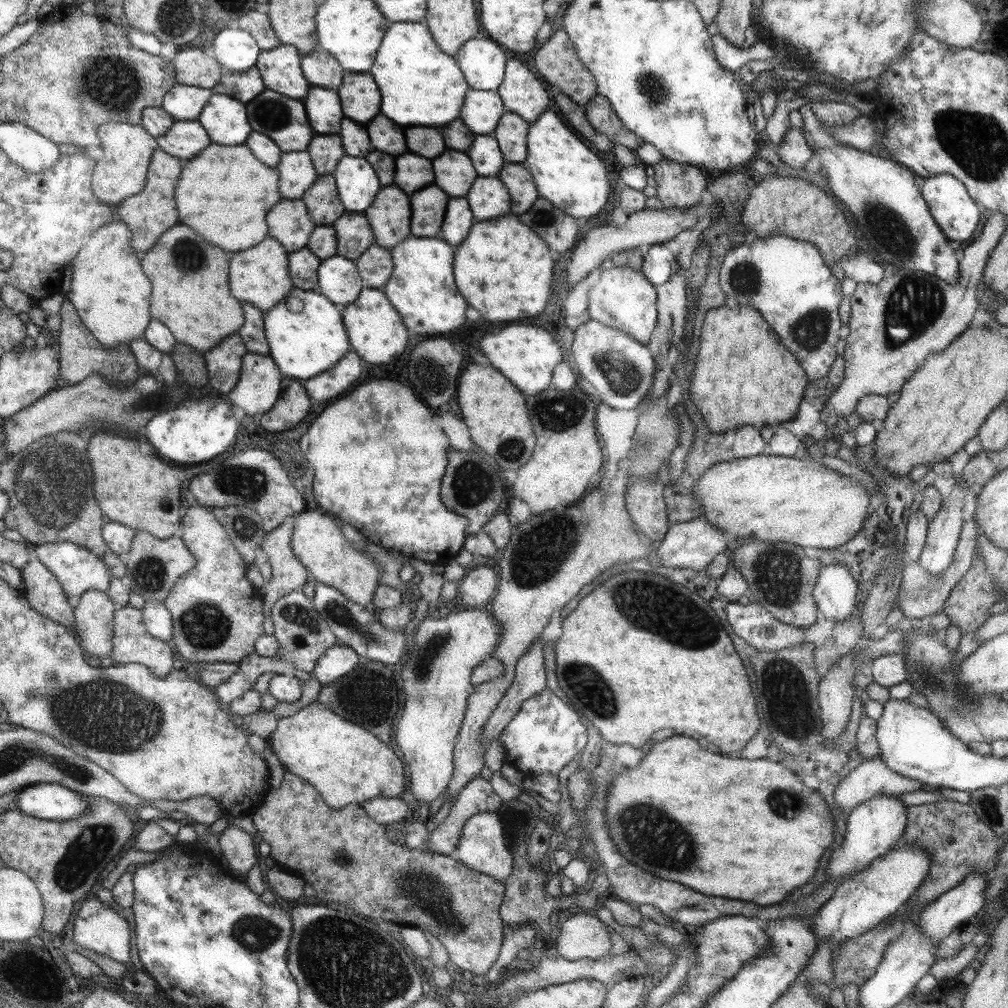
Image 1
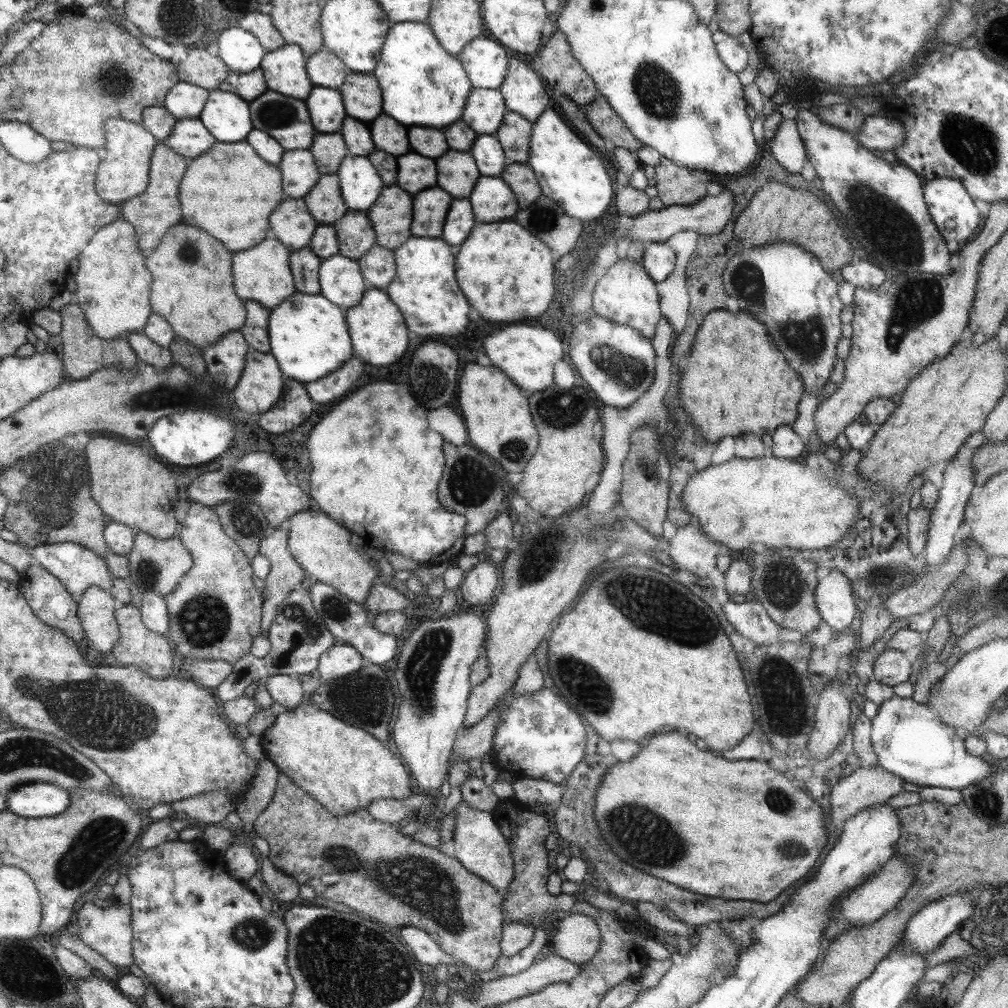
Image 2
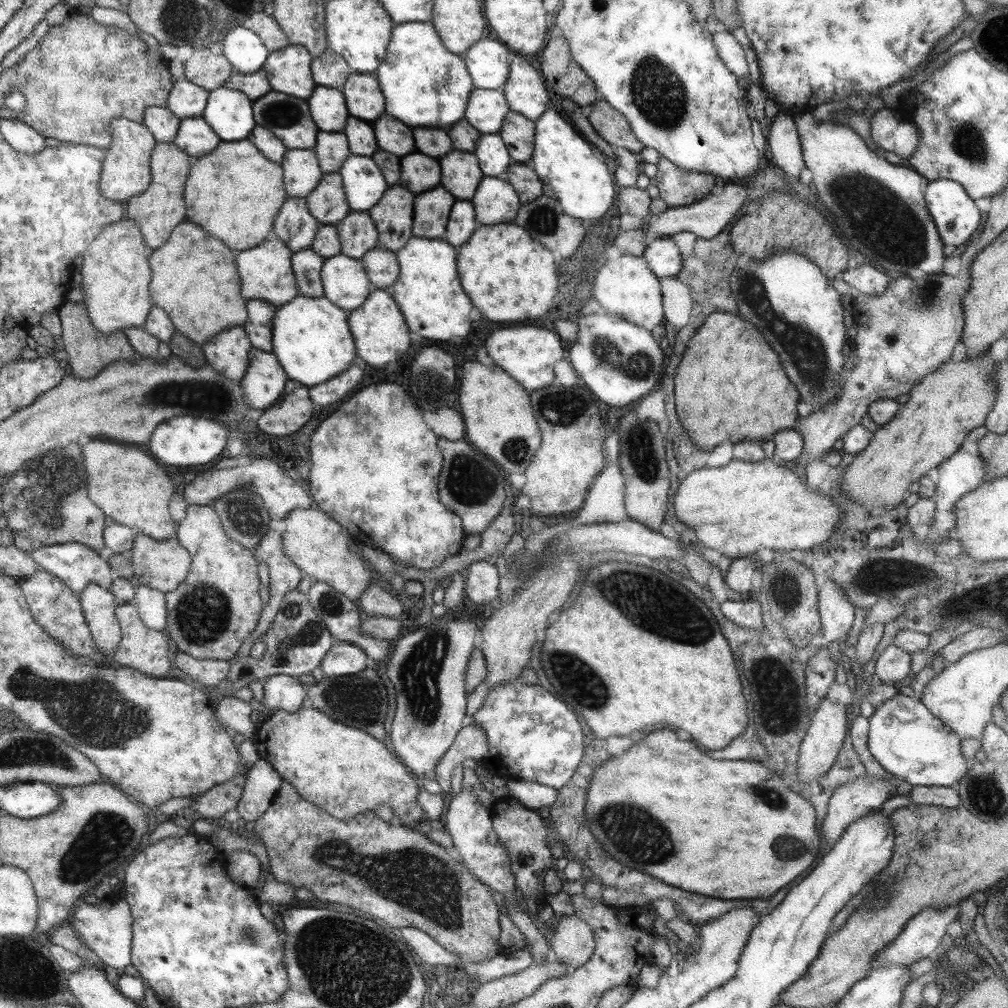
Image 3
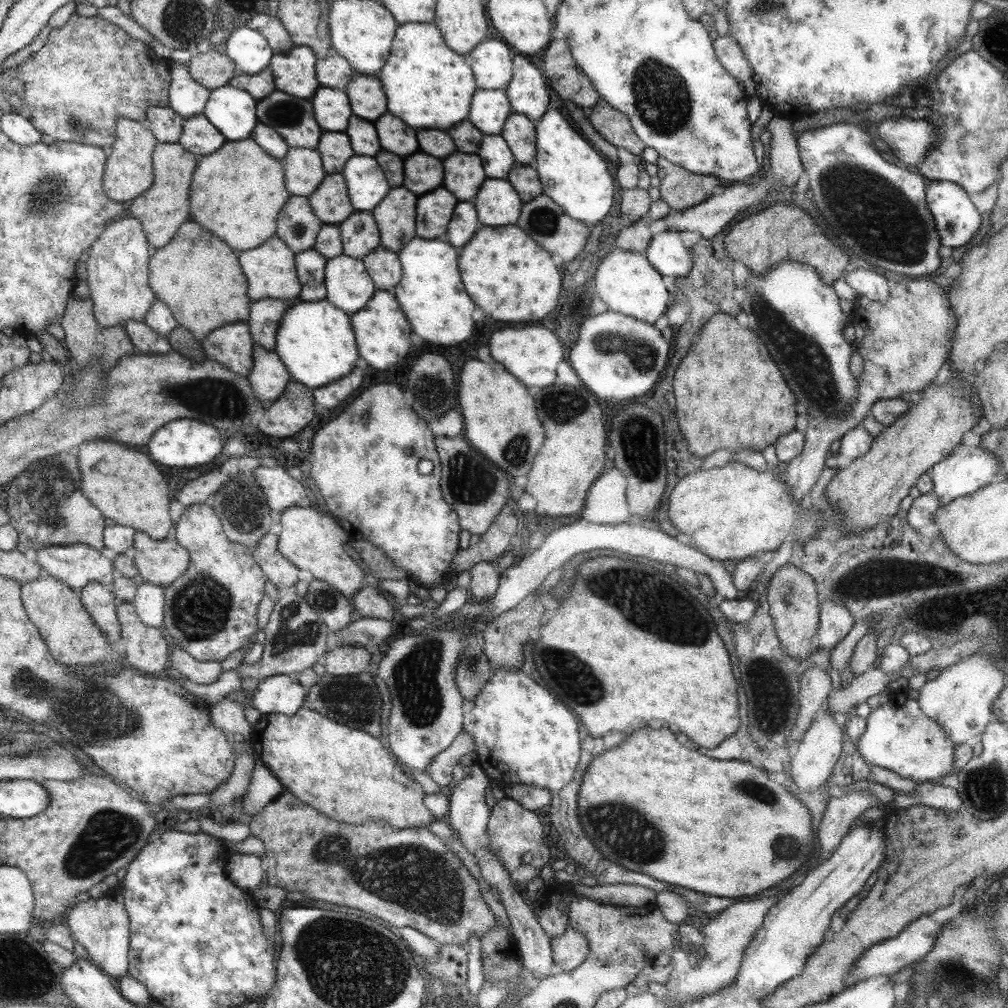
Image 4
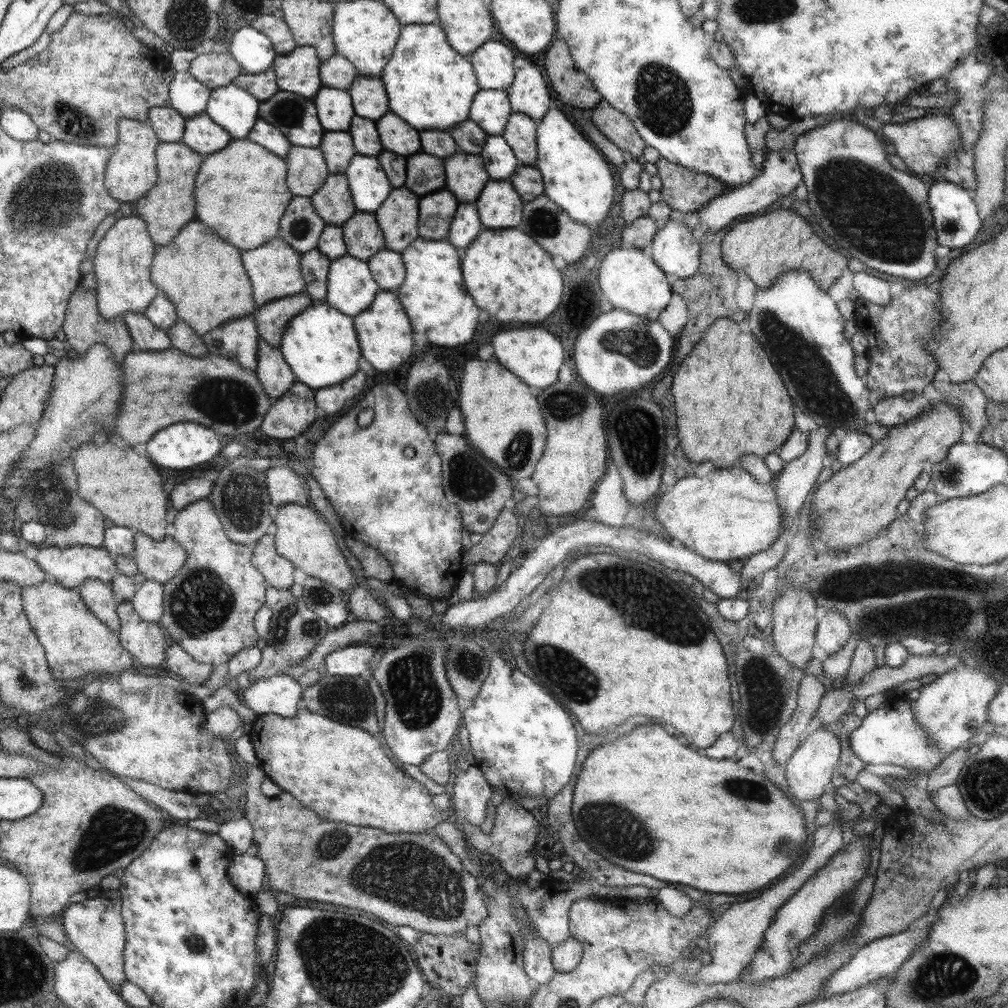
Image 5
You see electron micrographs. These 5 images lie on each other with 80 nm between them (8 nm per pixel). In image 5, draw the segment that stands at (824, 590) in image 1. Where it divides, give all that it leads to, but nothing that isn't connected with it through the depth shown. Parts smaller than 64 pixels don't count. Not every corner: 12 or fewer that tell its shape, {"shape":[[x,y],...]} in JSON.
{"shape":[[823,611],[815,643],[825,654],[845,647],[852,632],[847,619]]}

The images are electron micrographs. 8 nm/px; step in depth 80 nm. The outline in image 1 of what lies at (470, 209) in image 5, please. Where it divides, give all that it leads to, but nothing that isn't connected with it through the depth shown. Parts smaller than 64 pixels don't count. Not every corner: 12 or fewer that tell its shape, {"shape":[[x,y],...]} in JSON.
{"shape":[[465,197],[447,203],[441,233],[447,244],[463,242],[474,216]]}

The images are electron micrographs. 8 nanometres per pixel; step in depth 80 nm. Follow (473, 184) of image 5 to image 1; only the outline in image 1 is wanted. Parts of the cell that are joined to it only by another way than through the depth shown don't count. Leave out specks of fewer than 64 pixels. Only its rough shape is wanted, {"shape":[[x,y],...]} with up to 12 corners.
{"shape":[[446,149],[430,161],[434,185],[465,197],[478,173],[465,152]]}

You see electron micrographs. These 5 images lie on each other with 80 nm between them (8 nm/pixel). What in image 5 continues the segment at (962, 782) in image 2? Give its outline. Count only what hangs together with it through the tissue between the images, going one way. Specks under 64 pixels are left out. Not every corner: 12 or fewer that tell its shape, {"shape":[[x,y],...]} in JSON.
{"shape":[[910,700],[867,713],[848,746],[865,765],[927,774],[943,758]]}

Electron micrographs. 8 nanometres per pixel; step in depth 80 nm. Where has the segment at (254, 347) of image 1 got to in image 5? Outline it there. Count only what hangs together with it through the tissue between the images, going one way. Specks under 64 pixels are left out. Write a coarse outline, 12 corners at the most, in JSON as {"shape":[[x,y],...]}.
{"shape":[[304,291],[258,306],[259,339],[278,347],[292,316],[315,301]]}

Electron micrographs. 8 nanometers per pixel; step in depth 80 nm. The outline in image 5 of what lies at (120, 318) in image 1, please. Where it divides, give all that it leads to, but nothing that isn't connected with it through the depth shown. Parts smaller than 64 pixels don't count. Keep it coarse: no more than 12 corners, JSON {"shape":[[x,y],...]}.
{"shape":[[116,221],[94,256],[107,320],[158,294],[146,221]]}

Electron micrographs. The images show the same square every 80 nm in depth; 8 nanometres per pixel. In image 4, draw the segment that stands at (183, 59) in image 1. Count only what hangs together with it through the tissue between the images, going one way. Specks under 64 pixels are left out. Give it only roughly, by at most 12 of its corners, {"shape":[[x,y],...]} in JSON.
{"shape":[[213,48],[194,52],[186,67],[210,91],[238,73],[234,61]]}

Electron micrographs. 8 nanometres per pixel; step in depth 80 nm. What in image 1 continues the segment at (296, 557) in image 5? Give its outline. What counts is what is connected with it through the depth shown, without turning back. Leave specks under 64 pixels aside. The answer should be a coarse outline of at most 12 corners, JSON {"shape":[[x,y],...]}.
{"shape":[[321,510],[290,547],[317,583],[369,606],[379,574]]}

